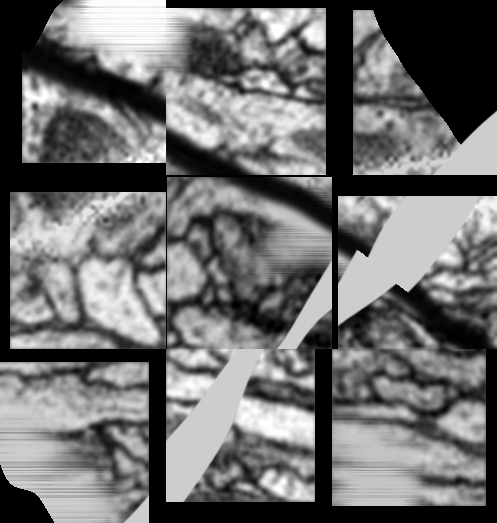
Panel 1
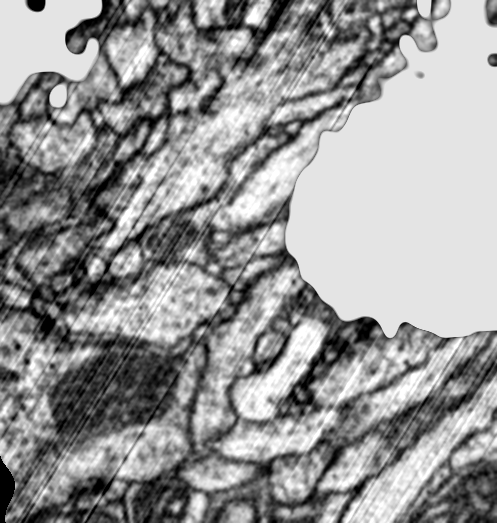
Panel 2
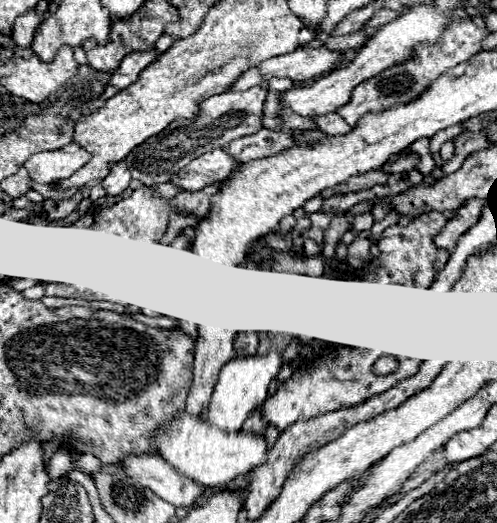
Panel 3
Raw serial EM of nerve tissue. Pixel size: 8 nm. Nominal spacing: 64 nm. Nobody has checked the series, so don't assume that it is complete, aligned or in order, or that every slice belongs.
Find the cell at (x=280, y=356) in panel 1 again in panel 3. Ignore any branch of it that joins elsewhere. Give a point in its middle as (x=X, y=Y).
(x=385, y=365)

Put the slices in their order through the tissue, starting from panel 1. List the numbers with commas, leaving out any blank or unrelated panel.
1, 3, 2

